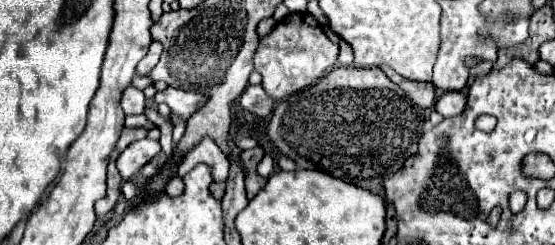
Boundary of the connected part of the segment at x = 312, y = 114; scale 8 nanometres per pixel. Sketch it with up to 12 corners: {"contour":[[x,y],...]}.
{"contour":[[378,68],[280,102],[270,142],[374,194],[426,112]]}

